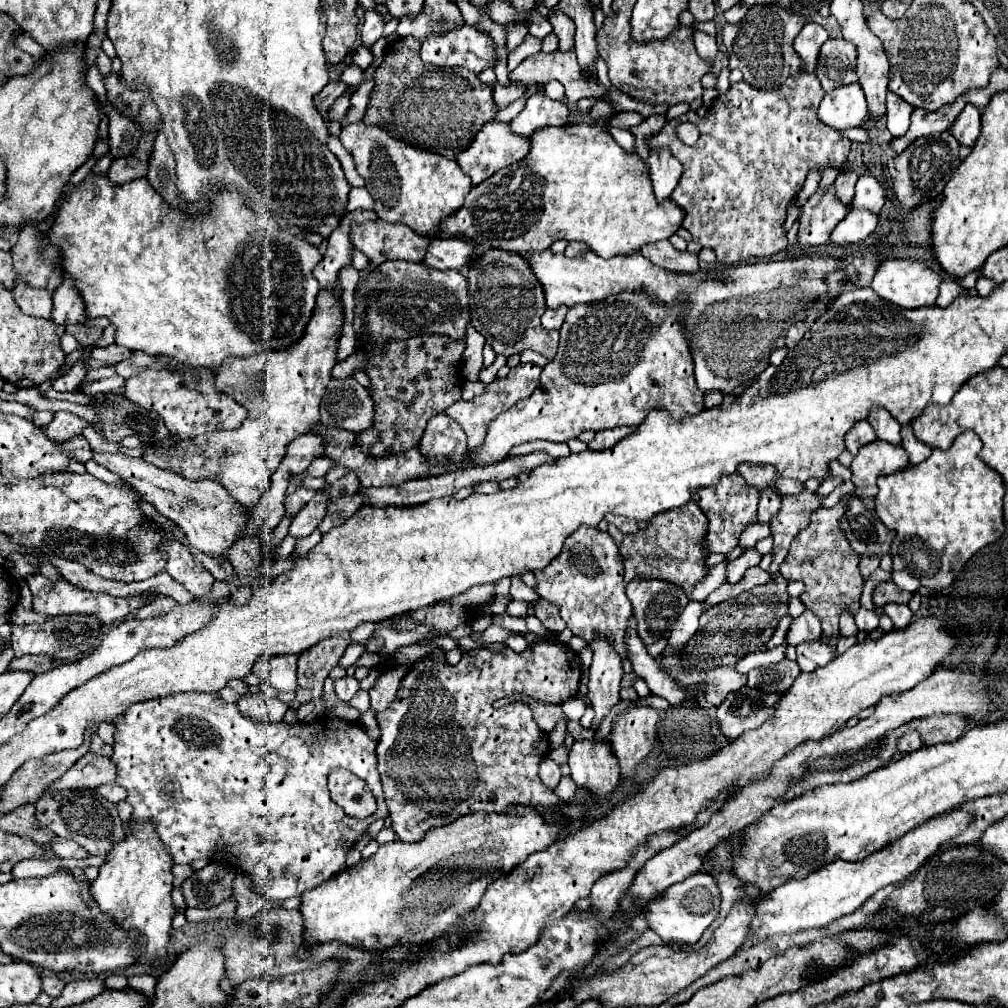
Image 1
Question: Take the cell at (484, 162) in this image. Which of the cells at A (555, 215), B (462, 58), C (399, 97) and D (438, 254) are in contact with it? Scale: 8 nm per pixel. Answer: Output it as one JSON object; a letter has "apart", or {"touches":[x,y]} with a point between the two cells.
{"A":{"touches":[515,161]},"B":"apart","C":{"touches":[474,138]},"D":"apart"}

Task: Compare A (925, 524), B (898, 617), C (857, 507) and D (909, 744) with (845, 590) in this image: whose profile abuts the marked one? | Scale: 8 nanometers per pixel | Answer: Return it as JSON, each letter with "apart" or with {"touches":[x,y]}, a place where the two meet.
{"A":"apart","B":"apart","C":{"touches":[843,529]},"D":"apart"}

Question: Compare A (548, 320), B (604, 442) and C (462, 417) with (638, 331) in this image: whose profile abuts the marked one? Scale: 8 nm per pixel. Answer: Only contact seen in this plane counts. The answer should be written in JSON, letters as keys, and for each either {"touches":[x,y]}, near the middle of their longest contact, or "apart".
{"A":{"touches":[564,318]},"B":{"touches":[615,427]},"C":{"touches":[506,410]}}

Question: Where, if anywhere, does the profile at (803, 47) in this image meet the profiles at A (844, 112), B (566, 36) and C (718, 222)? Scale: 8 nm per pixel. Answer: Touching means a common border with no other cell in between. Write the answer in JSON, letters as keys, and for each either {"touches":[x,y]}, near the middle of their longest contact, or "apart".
{"A":"apart","B":"apart","C":{"touches":[806,73]}}

